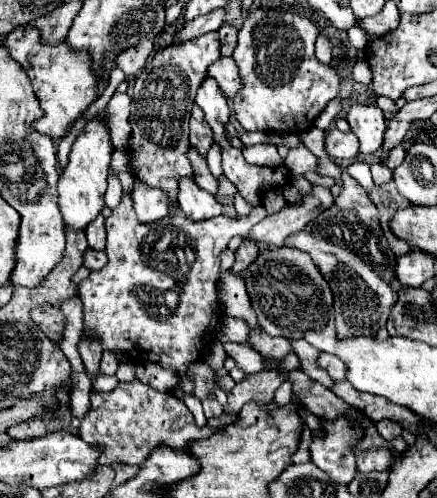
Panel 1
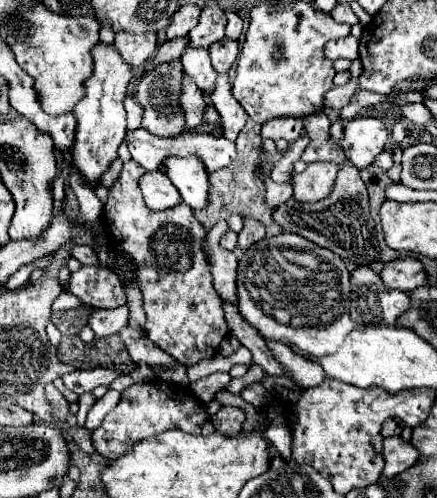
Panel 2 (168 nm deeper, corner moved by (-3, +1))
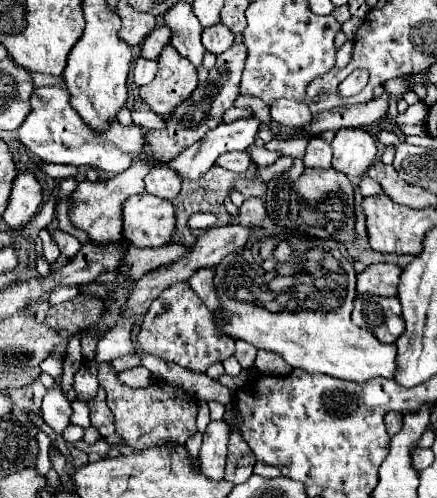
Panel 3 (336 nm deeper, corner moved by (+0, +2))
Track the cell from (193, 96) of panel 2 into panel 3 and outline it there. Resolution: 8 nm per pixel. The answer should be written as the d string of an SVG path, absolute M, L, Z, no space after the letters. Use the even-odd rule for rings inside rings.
M170 44L158 56L156 78L138 90L140 100L160 116L172 114L172 110L186 100L198 86L196 66L182 58Z

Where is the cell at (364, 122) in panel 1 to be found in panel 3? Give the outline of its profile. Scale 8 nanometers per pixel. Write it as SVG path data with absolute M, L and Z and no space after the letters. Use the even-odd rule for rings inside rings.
M364 128L338 130L330 146L334 152L332 168L350 178L360 178L376 158L374 136Z

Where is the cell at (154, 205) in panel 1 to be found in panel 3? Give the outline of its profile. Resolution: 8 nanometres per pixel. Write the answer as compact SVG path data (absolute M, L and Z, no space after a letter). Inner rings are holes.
M152 168L144 178L144 182L150 194L172 200L178 196L182 180L180 176L176 176L176 172L172 172L172 168Z

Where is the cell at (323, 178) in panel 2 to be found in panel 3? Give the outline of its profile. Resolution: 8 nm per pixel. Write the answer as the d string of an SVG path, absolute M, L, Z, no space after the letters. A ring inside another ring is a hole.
M310 138L304 154L304 166L308 168L330 168L332 150L324 138Z

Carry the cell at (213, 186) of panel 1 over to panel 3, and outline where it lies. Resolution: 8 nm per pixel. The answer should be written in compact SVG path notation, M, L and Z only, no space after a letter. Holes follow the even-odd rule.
M242 150L242 152L226 152L224 156L218 156L218 160L216 160L218 166L222 166L222 168L226 168L230 172L236 172L236 174L244 174L248 170L250 162L252 160L250 160L246 150Z

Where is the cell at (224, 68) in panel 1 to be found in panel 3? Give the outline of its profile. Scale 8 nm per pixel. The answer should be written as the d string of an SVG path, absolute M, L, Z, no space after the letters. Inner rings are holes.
M220 22L212 28L204 28L202 32L202 44L206 50L214 52L214 54L220 54L224 50L228 50L232 44L234 44L234 34Z

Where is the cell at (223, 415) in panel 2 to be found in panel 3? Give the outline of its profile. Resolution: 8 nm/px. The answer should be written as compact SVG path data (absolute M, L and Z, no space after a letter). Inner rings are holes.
M210 422L206 432L204 432L204 440L202 440L202 448L200 448L200 472L204 472L206 478L210 480L222 480L224 478L224 462L226 462L226 444L228 444L228 424L226 422Z

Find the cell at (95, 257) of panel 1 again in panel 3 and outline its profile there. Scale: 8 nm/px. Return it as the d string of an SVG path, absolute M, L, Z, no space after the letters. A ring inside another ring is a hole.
M56 230L56 232L52 234L52 238L56 240L60 252L62 252L66 258L74 258L74 256L80 252L80 248L82 248L82 244L80 244L74 236L70 236L70 234L62 232L62 230Z

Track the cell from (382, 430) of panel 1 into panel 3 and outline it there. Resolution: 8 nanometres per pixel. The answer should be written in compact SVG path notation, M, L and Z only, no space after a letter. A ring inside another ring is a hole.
M388 412L386 418L384 418L384 424L386 424L388 436L394 436L396 432L400 432L400 426L402 426L402 414L398 414L398 412Z

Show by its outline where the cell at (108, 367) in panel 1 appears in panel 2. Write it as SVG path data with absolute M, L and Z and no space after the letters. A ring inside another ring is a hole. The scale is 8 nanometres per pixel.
M91 369L91 371L75 371L63 377L63 383L69 391L75 395L93 391L99 385L109 385L115 379L115 373L111 369Z

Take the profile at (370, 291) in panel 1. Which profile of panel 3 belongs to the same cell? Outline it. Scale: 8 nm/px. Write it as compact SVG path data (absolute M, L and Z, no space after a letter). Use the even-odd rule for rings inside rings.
M356 298L352 320L366 324L384 344L392 344L404 332L402 306L398 298Z

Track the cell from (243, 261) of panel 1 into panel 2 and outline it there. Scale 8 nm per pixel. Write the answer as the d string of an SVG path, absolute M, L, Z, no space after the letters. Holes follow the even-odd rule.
M245 219L243 229L239 233L239 243L237 243L237 251L247 251L249 245L255 245L255 241L261 241L265 237L265 227L257 221L257 219Z

